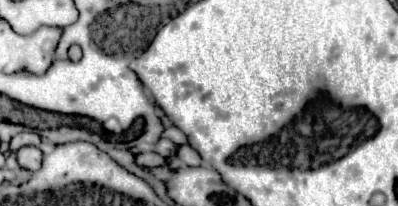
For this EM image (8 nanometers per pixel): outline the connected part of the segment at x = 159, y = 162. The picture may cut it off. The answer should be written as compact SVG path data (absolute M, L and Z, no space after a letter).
M144 152L144 154L136 154L136 162L144 168L160 168L166 164L166 158L156 152Z

